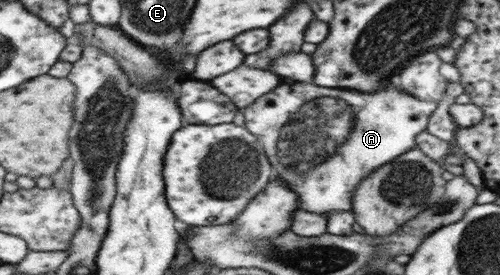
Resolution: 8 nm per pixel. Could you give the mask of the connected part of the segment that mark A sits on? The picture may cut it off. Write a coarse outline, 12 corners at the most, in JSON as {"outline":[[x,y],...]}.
{"outline":[[279,85],[245,109],[299,209],[351,212],[435,101]]}

